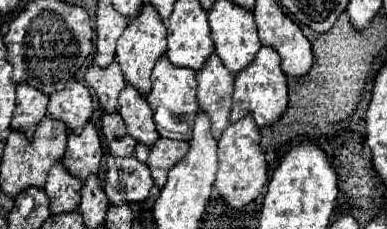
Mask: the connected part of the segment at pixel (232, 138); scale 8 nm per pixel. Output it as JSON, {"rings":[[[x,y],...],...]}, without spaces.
{"rings":[[[247,114],[239,122],[229,124],[219,138],[219,170],[215,188],[229,202],[229,206],[241,208],[263,192],[265,182],[267,182],[267,160],[261,148],[261,130],[255,124],[253,116]]]}

